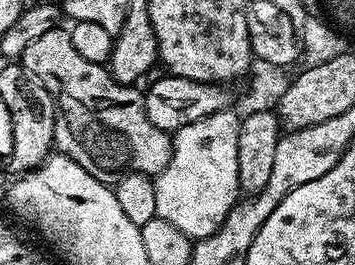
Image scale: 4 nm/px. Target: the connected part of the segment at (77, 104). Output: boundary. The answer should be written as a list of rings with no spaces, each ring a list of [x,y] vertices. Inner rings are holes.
[[[55,25],[51,31],[36,37],[28,49],[24,49],[20,60],[21,66],[28,69],[48,89],[54,99],[56,118],[54,120],[54,147],[61,154],[67,155],[80,169],[92,173],[102,183],[113,184],[124,175],[148,175],[157,177],[170,164],[172,139],[167,132],[156,129],[152,121],[148,121],[146,100],[141,90],[134,85],[117,83],[109,70],[101,63],[88,61],[88,57],[80,57],[76,53],[76,45],[72,45],[69,30]]]

